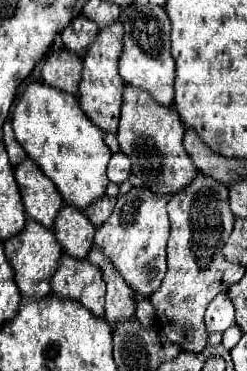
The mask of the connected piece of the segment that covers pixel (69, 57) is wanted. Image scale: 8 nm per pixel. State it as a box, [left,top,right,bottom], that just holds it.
[43,51,81,95]

